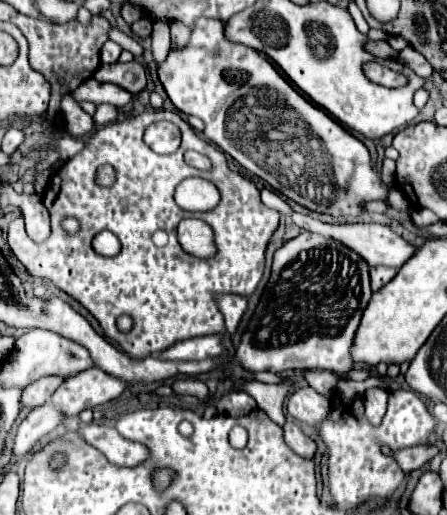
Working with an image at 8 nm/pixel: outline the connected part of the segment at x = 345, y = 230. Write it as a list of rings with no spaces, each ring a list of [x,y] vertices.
[[[262,189],[262,203],[270,209],[276,209],[280,215],[288,215],[292,217],[292,221],[304,229],[304,231],[310,231],[310,233],[320,233],[320,235],[326,235],[326,237],[332,237],[348,247],[352,247],[354,251],[358,251],[358,255],[362,255],[362,259],[366,259],[372,267],[374,265],[386,265],[386,267],[402,267],[410,257],[412,253],[416,251],[412,245],[408,245],[400,235],[396,235],[390,227],[386,225],[376,225],[376,223],[344,223],[344,225],[334,225],[334,223],[322,223],[318,219],[312,219],[310,215],[302,215],[302,213],[296,213],[292,211],[292,207],[274,191],[268,191],[268,189]]]

